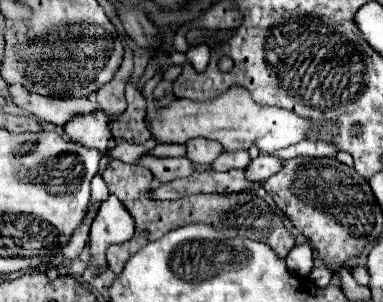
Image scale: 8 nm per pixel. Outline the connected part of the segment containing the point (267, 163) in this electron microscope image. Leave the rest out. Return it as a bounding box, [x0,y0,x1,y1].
[247,154,283,180]

